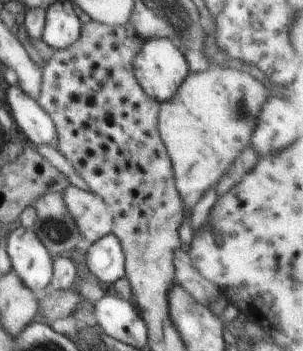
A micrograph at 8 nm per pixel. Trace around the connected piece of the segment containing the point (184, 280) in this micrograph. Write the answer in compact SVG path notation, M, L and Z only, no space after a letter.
M186 247L176 249L173 260L175 268L175 285L180 285L186 293L192 295L194 301L210 308L210 303L222 293L218 287L212 286L206 277L194 267L194 261L190 259L190 253Z

